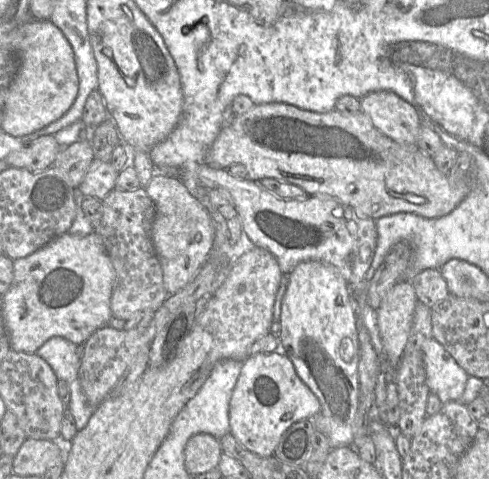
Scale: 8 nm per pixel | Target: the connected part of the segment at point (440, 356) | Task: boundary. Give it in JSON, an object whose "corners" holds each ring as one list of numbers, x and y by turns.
{"corners":[[434,338,424,343,426,383,443,404,462,401,469,375]]}

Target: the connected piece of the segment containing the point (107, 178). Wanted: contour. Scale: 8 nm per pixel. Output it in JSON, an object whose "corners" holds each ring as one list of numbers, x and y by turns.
{"corners":[[94,158,79,188,85,197,102,201,115,189,118,173,110,162]]}

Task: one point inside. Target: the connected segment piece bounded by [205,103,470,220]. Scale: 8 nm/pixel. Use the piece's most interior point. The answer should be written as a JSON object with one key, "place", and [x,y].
{"place":[331,154]}

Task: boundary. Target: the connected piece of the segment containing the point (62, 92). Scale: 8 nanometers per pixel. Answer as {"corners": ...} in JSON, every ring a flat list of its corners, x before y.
{"corners":[[31,20,16,28,17,68,8,89,1,128,14,137,32,134,61,118,79,90,73,49,50,20]]}

